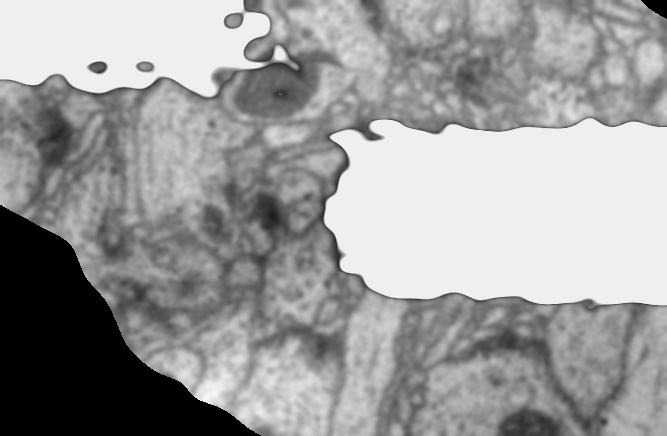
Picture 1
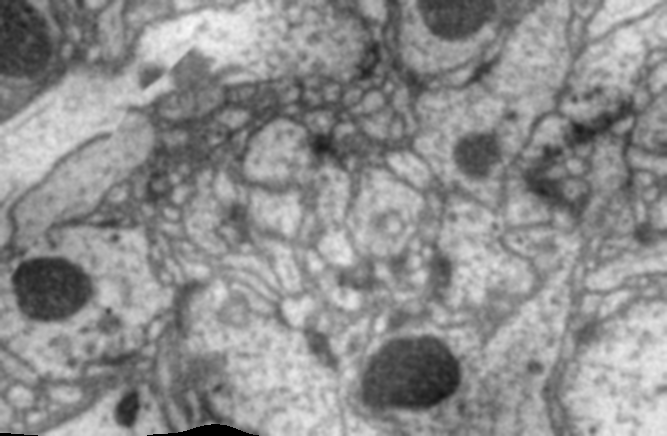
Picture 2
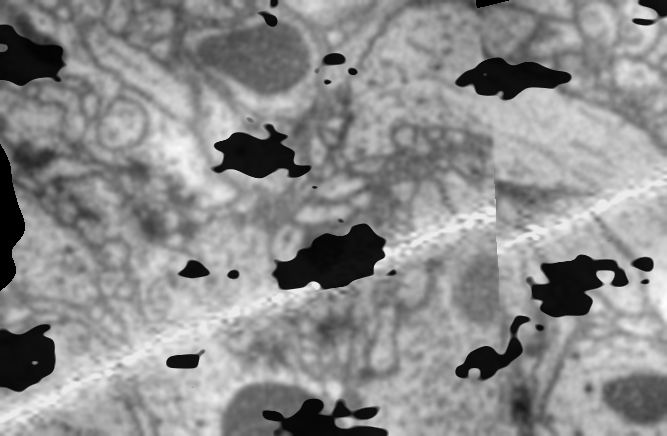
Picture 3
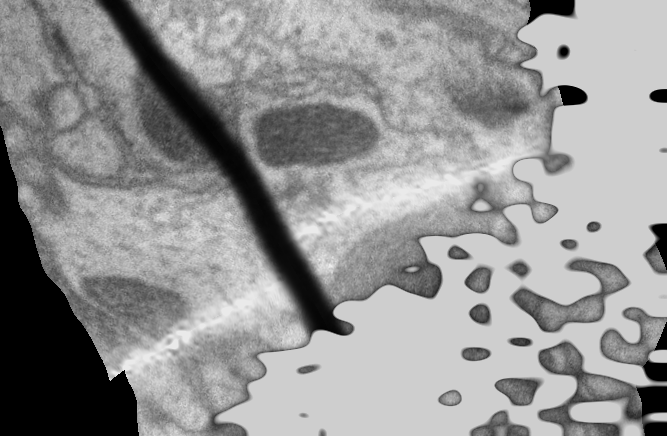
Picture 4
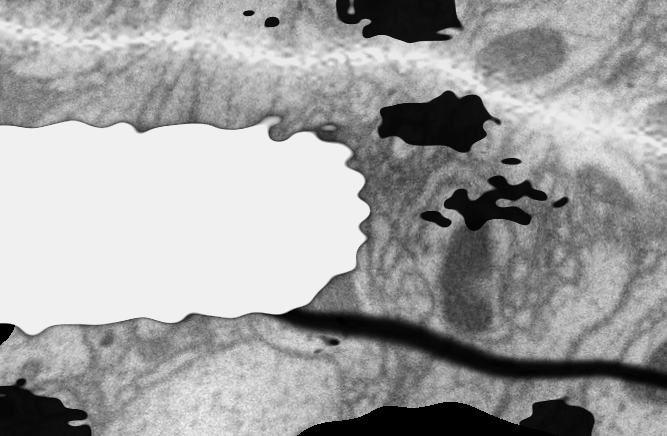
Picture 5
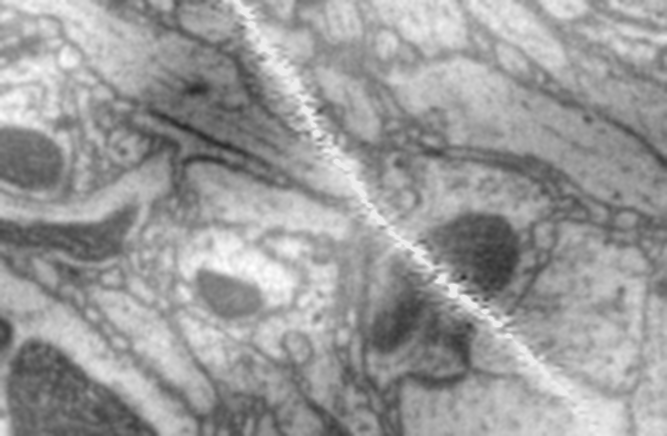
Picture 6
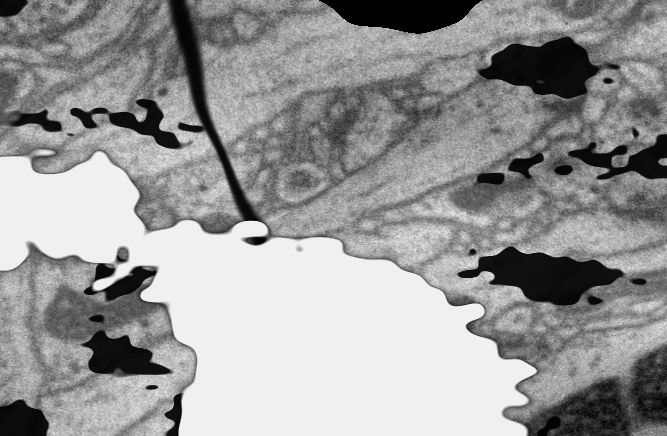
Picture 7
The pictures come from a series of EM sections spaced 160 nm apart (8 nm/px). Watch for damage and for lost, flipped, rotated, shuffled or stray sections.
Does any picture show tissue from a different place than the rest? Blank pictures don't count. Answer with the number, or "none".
none

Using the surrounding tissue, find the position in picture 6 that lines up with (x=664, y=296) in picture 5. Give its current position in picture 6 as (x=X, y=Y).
(x=83, y=311)

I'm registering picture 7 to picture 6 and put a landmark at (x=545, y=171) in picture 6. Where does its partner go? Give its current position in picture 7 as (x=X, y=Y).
(x=158, y=179)

